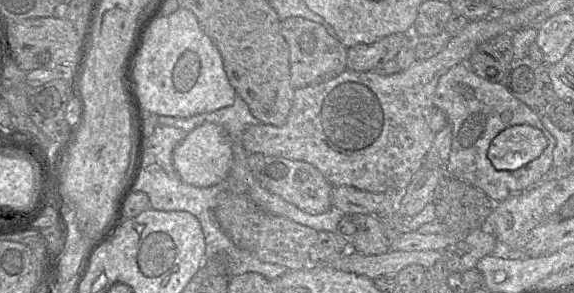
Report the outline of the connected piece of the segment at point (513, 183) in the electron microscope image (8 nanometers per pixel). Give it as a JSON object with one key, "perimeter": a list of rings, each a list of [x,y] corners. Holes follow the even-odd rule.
{"perimeter":[[[466,63],[453,66],[440,77],[435,90],[433,104],[434,107],[441,109],[445,113],[447,123],[452,127],[451,151],[445,165],[445,174],[482,190],[493,203],[502,202],[516,193],[522,193],[523,190],[539,181],[553,166],[556,139],[543,125],[540,117],[530,107],[515,98],[504,84],[492,83],[477,76],[469,69]],[[522,124],[528,124],[540,129],[548,139],[547,148],[540,157],[520,169],[515,171],[497,170],[488,158],[488,150],[492,140],[506,128]]]}

